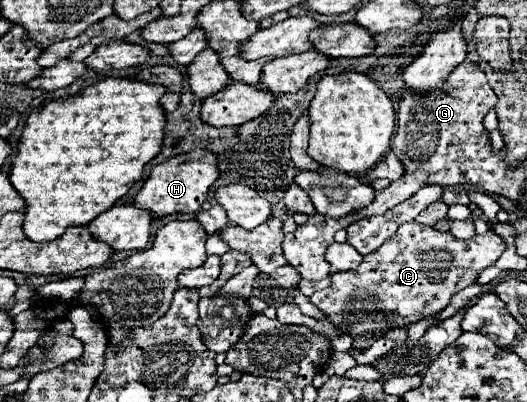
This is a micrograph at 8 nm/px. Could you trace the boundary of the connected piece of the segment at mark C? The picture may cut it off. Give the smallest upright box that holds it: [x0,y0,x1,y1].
[313,221,507,351]

